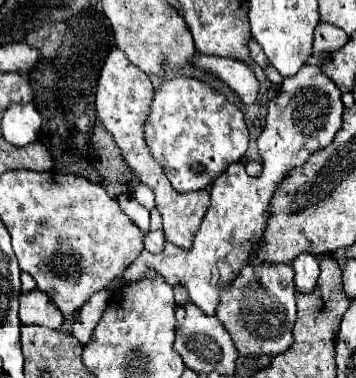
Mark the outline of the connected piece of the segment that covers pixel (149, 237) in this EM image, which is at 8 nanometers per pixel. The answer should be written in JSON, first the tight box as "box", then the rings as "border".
{"box":[145,231,165,253],"border":[[[151,231],[145,235],[145,249],[151,253],[161,253],[165,247],[165,235],[163,231]]]}

